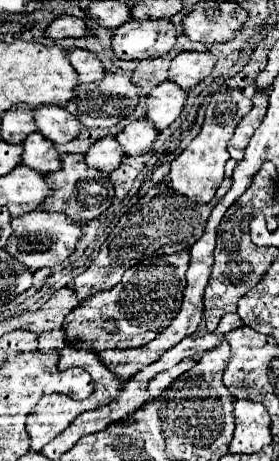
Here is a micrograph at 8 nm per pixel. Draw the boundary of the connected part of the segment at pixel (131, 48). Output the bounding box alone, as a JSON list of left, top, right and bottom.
[111,19,177,59]

